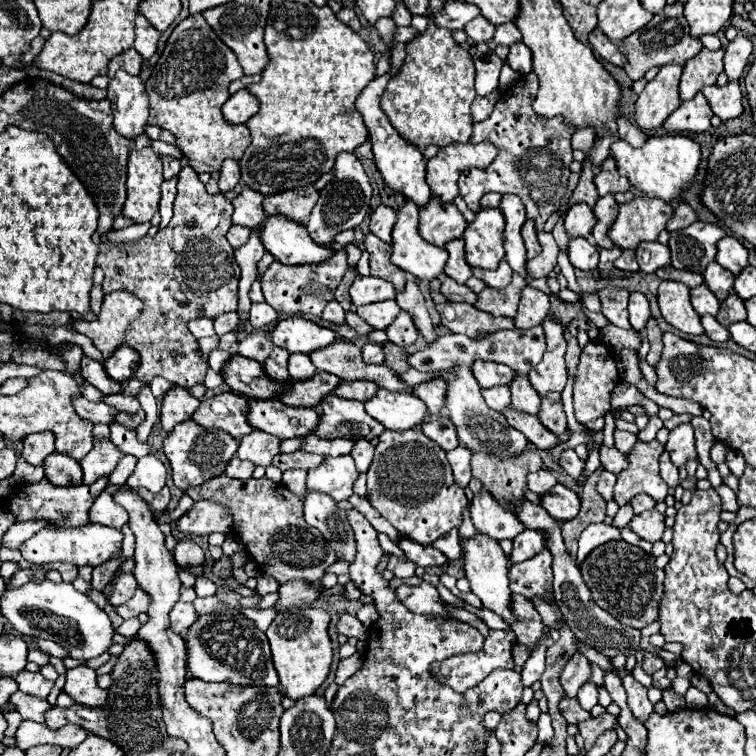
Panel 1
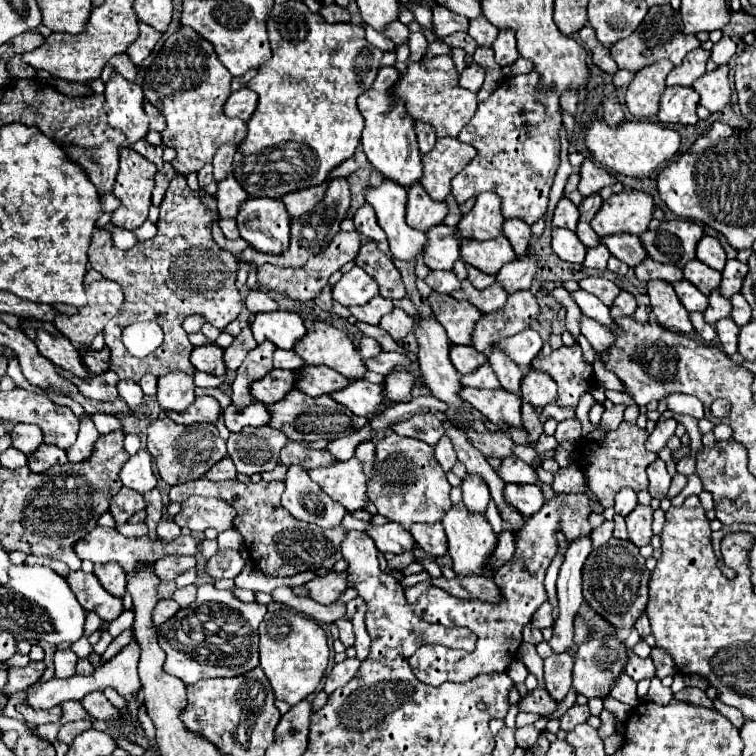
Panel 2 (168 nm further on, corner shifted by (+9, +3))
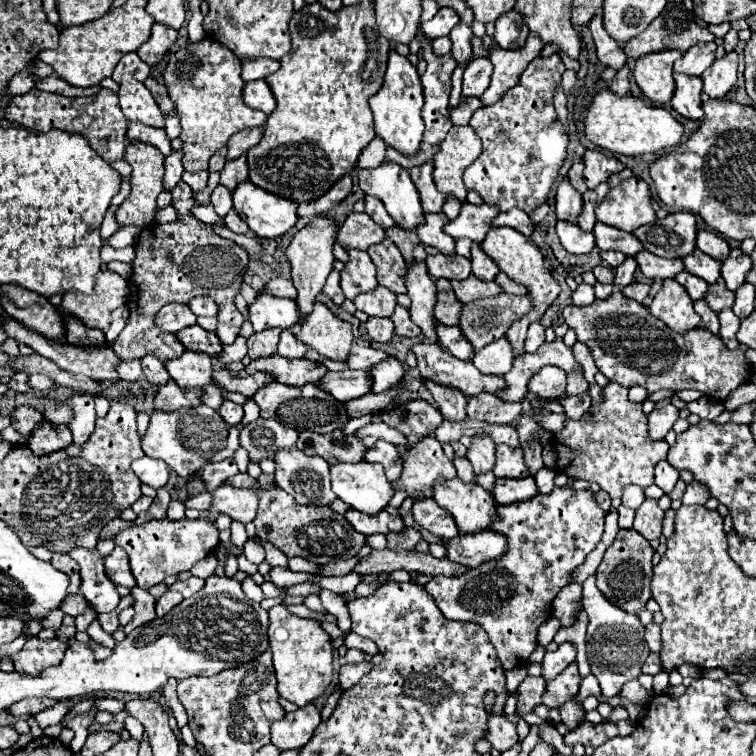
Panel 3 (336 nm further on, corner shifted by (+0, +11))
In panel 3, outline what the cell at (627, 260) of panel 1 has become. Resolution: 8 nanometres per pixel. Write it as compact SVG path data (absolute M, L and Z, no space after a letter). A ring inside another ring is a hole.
M628 258L624 264L620 264L616 268L616 276L614 276L614 286L628 286L632 282L632 274L636 270L636 260Z

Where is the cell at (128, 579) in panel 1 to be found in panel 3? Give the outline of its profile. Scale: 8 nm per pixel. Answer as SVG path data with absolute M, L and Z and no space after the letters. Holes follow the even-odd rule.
M116 546L110 556L106 556L106 576L116 584L124 588L134 588L136 580L132 576L130 564L128 564L128 554Z

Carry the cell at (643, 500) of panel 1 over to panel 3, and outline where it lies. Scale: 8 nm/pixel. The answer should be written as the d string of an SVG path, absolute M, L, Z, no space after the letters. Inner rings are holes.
M628 486L622 494L622 504L636 510L644 502L644 490L640 486Z

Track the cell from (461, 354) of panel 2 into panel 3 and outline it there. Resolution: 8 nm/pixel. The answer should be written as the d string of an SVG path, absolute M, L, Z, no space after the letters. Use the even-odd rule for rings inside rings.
M436 326L436 334L438 334L438 344L448 350L452 356L460 358L460 360L470 360L470 354L474 352L472 346L464 340L462 332L458 326Z

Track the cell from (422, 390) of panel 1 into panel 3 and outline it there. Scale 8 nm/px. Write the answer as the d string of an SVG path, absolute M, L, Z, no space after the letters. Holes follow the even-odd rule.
M386 358L370 368L368 376L372 380L372 392L382 392L394 388L404 374L404 366L396 358Z

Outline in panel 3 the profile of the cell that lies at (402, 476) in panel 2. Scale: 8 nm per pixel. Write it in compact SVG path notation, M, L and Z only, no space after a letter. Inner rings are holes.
M426 436L422 442L412 446L410 452L406 452L402 476L392 486L394 490L406 488L408 496L422 500L432 496L432 484L438 478L456 478L456 468L442 452L440 442L434 436Z

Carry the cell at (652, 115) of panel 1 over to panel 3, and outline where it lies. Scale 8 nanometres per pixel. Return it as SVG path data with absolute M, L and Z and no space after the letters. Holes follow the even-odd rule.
M664 50L640 56L636 60L636 68L632 72L636 84L642 88L644 96L658 104L670 102L674 94L674 78L672 78L672 64L678 60L682 52Z

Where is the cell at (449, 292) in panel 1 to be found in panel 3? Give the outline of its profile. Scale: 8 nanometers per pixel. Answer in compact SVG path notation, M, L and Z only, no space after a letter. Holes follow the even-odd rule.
M434 254L426 258L428 272L434 278L446 278L446 280L464 280L470 276L470 260L462 258L458 254L444 256L444 254Z

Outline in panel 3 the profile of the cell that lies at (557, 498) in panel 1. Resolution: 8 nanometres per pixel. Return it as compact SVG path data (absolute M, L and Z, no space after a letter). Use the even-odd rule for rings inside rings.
M496 478L492 488L492 498L496 504L512 504L516 500L530 500L538 492L534 478L520 478L520 480L508 480L508 478Z

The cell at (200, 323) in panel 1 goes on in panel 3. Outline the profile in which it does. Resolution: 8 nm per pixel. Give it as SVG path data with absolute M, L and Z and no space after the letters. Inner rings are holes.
M196 296L188 304L190 304L190 308L192 308L192 312L196 316L216 316L216 312L218 312L216 302L212 298L208 298L208 296Z

